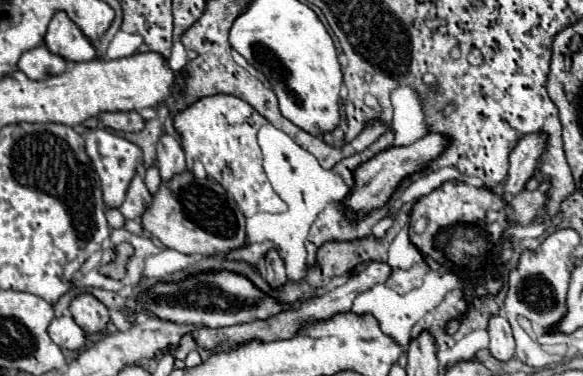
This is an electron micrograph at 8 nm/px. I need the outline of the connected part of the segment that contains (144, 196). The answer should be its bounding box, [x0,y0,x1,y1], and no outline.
[119,174,151,218]

